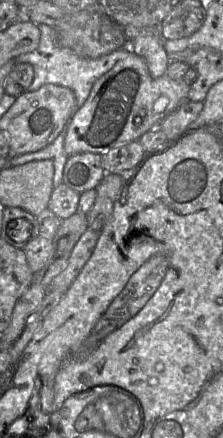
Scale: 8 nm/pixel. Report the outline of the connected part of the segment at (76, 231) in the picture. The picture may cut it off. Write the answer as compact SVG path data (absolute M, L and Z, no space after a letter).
M77 211L62 220L52 240L52 256L43 269L34 273L32 283L50 287L53 279L66 267L72 250L87 229L87 215L82 212Z

